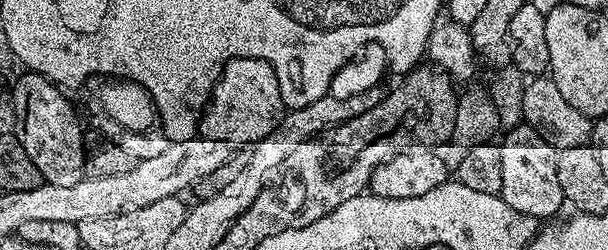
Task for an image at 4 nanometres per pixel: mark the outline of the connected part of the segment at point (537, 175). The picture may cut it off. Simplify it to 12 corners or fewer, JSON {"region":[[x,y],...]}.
{"region":[[526,124],[498,143],[499,197],[551,220],[559,151]]}

